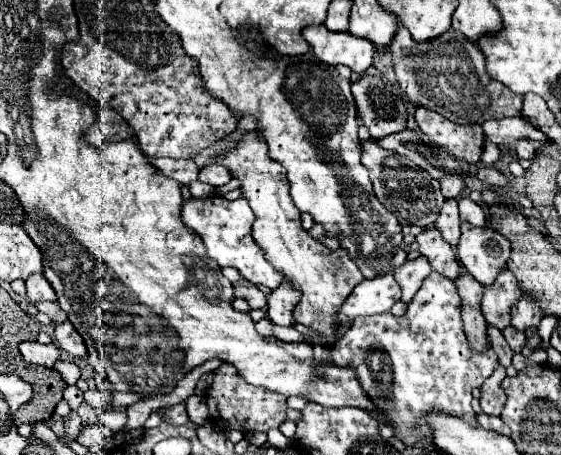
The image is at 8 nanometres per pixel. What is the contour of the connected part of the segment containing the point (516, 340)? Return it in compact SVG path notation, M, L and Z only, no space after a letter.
M508 327L502 333L504 333L504 337L506 337L506 341L508 341L508 345L512 347L514 353L520 353L524 349L524 345L526 345L526 335L524 333L516 331L514 327Z

